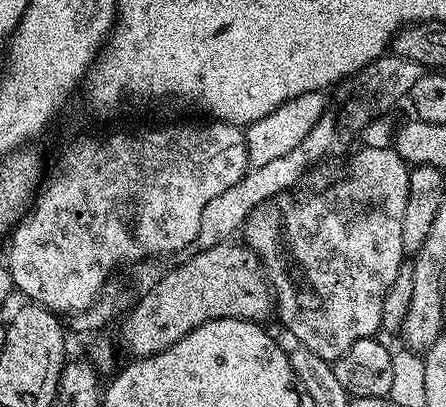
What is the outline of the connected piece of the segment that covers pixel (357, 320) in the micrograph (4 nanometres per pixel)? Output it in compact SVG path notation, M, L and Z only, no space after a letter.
M360 147L351 154L351 159L348 177L337 185L305 201L280 199L259 205L242 226L243 244L256 252L264 267L264 276L272 286L275 314L280 315L281 323L300 340L297 342L303 348L314 351L314 355L329 363L350 351L358 339L376 337L381 332L386 291L390 291L390 283L394 283L406 261L402 247L402 214L406 211L408 194L408 162L392 147Z

